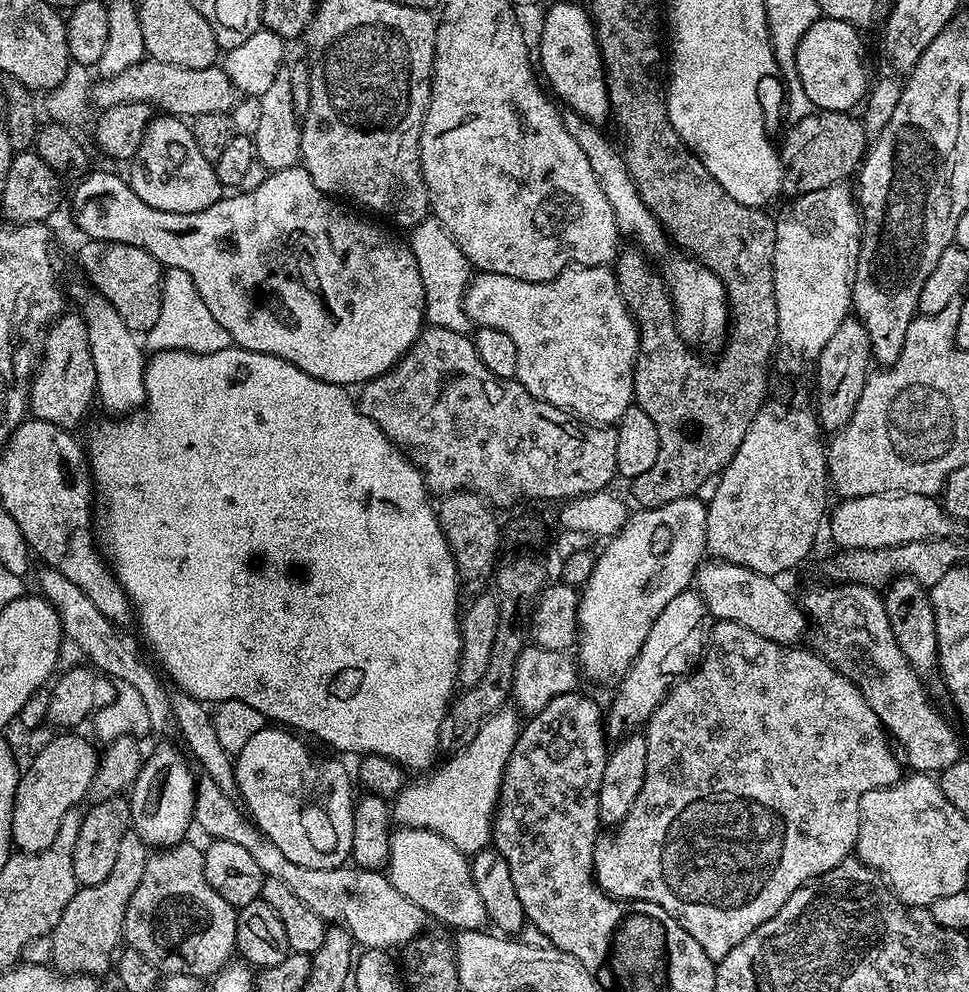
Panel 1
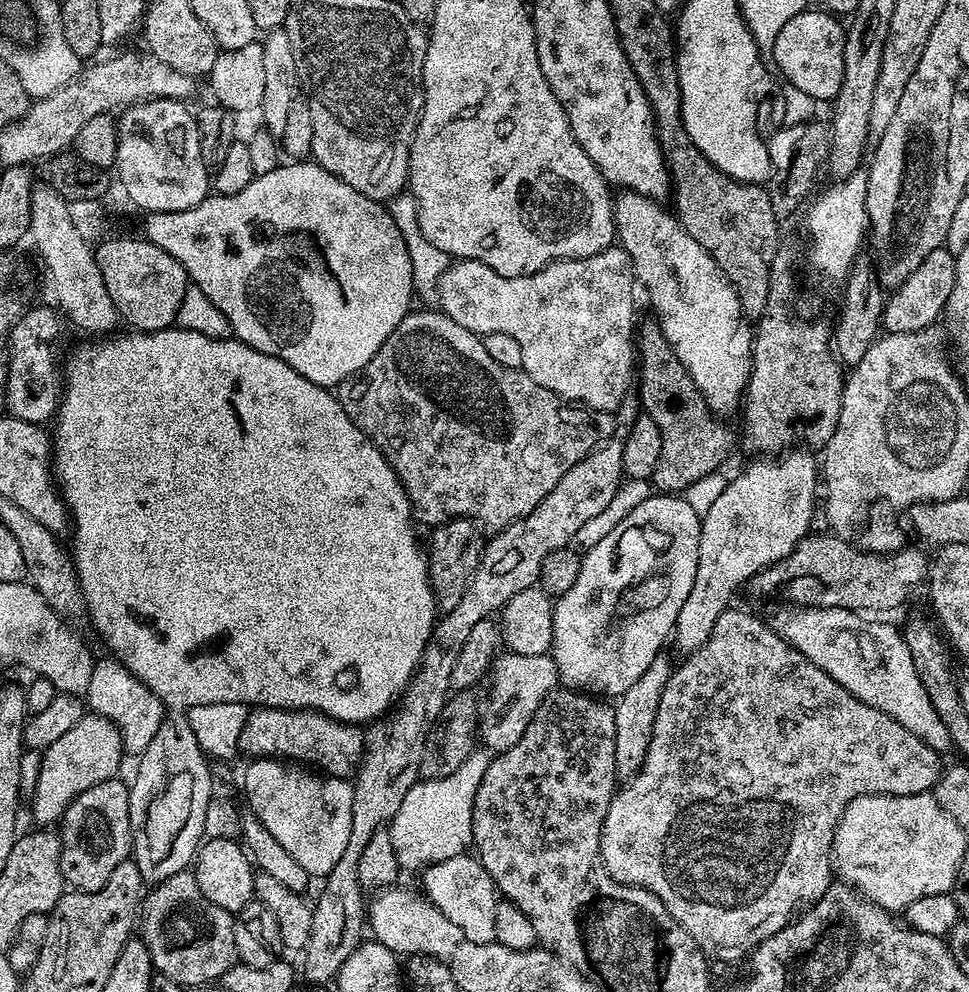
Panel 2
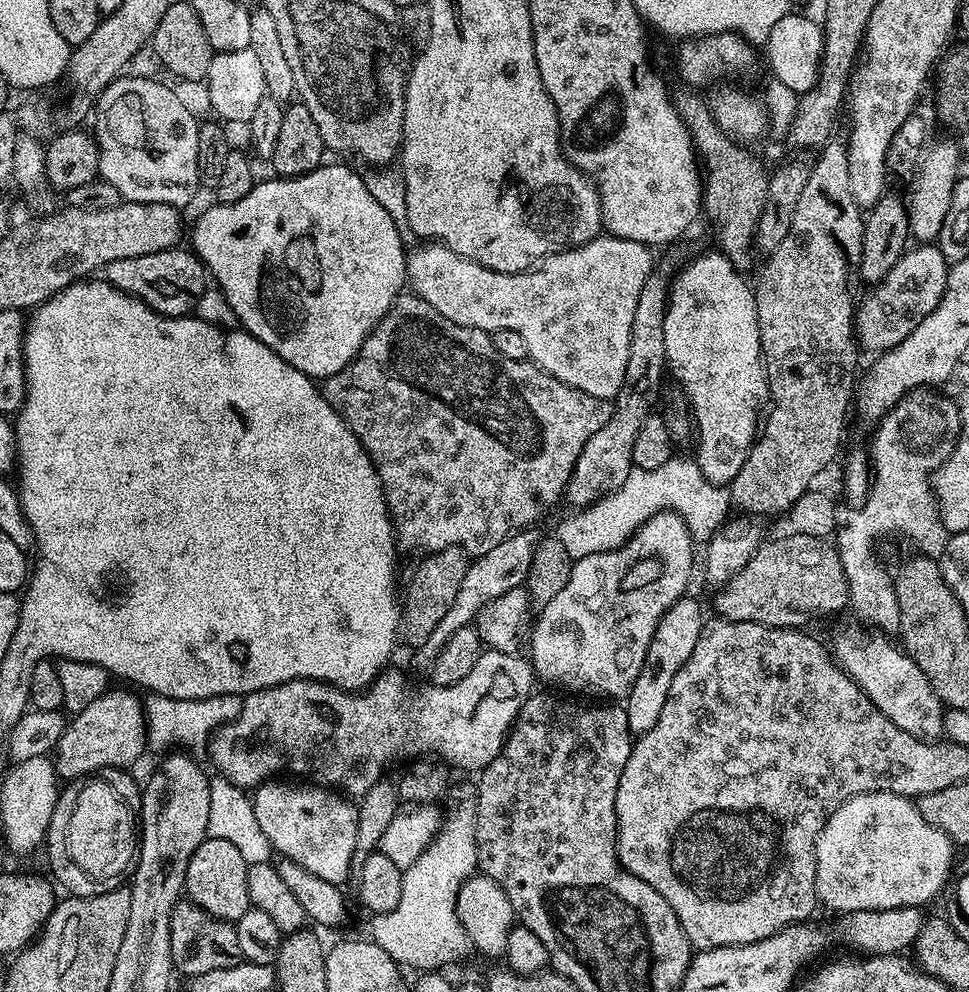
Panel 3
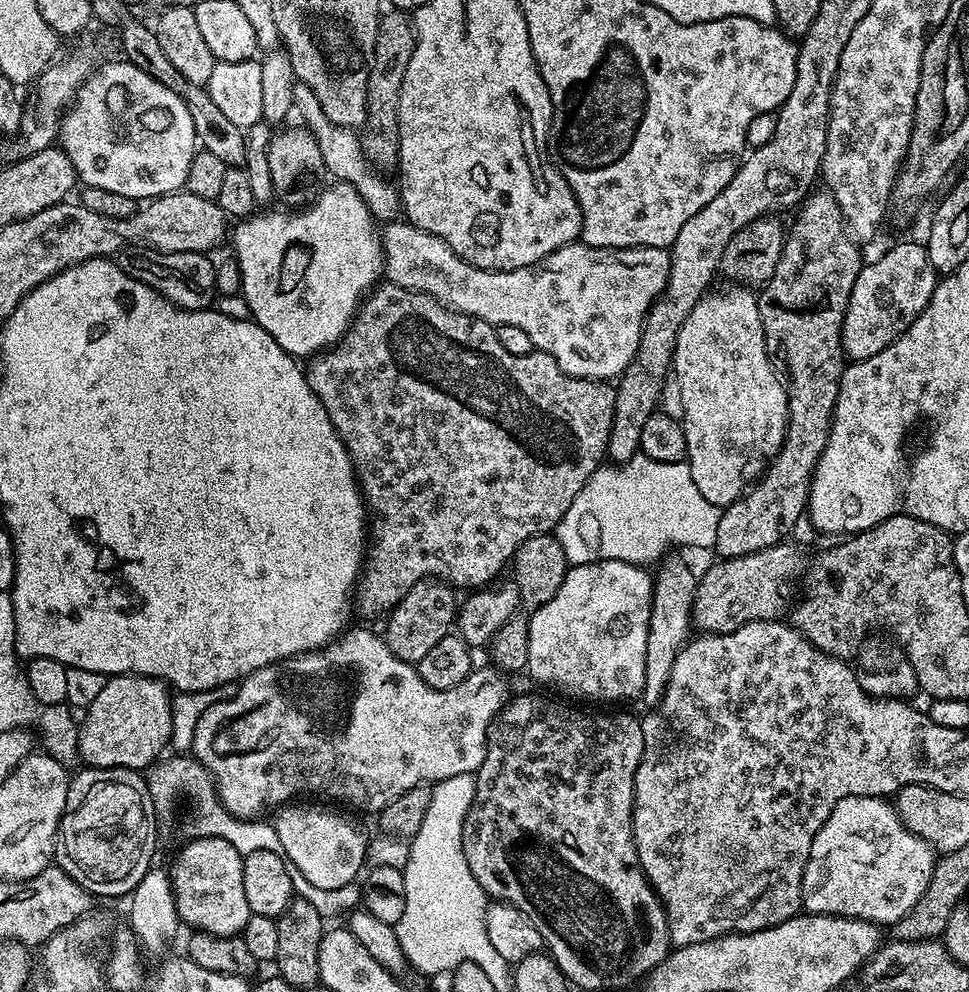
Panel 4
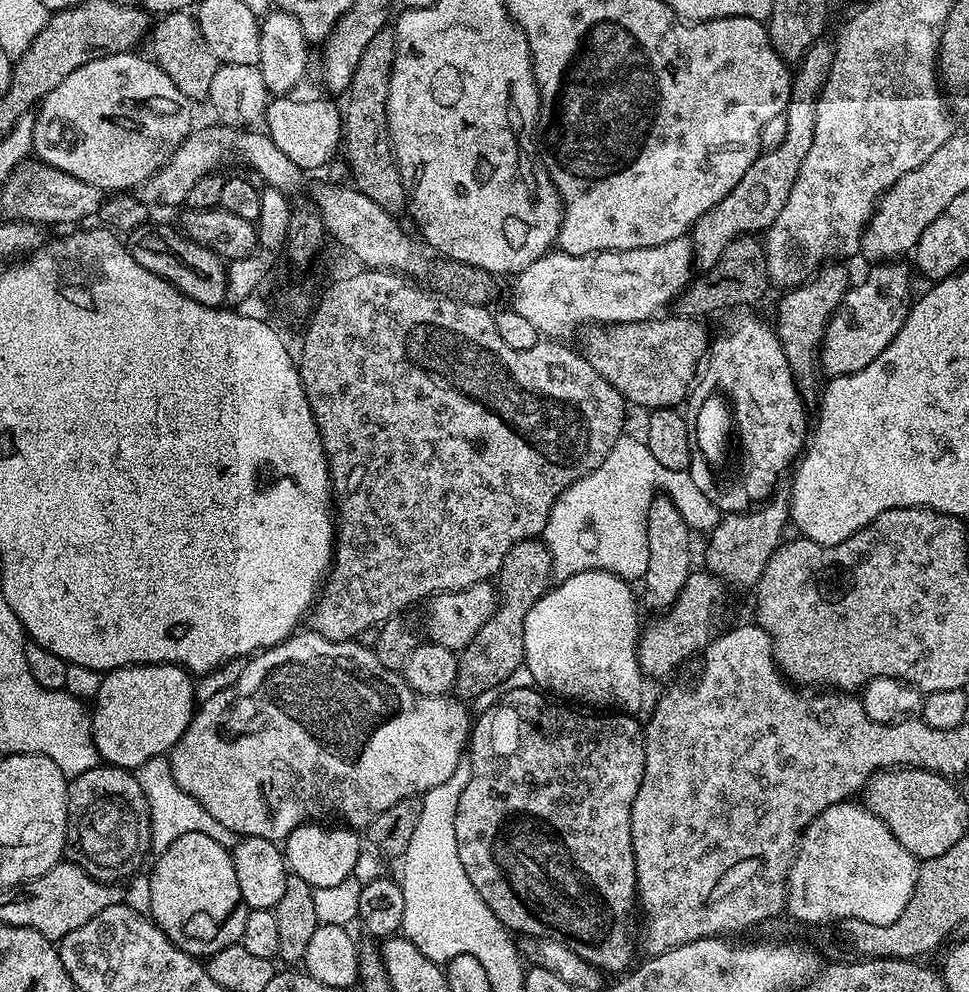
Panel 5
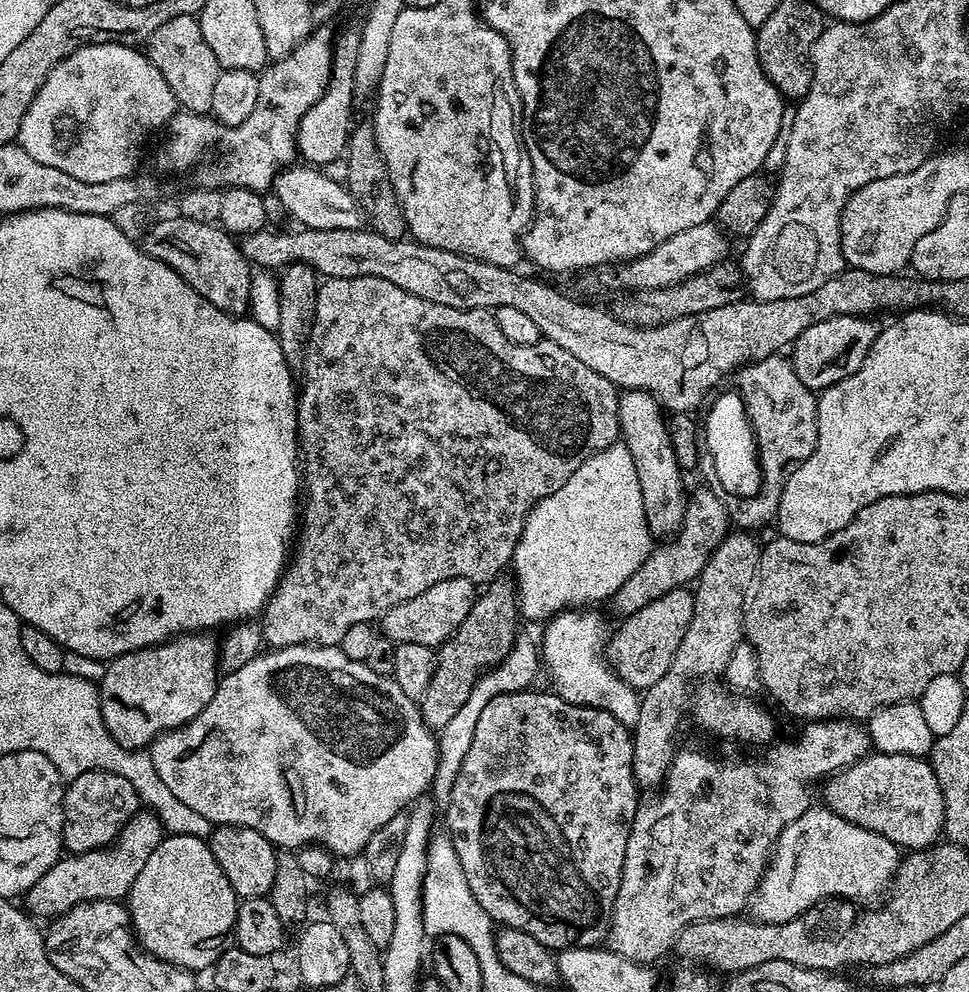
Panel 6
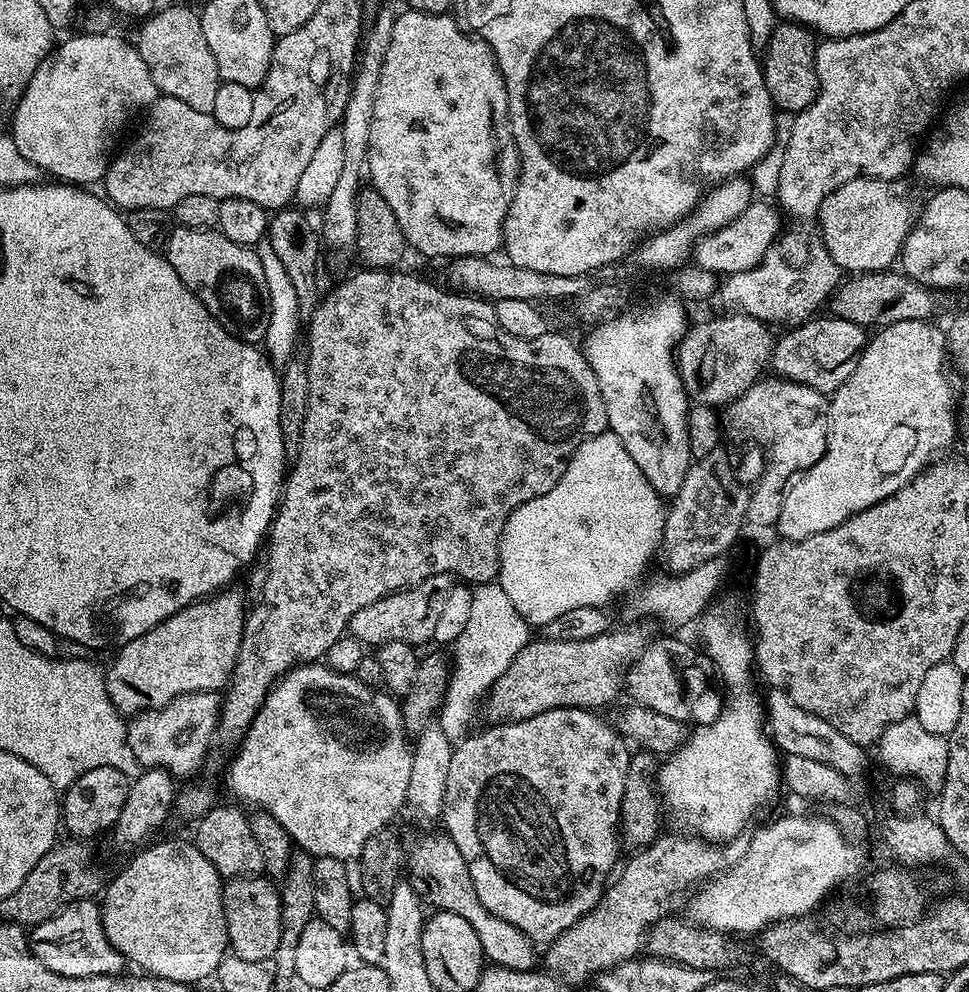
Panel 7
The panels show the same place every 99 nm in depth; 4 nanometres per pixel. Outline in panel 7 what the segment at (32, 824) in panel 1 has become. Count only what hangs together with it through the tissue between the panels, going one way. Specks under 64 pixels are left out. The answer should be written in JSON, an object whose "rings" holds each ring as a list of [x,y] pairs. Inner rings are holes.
{"rings":[[[221,590],[203,600],[195,600],[190,606],[178,610],[178,614],[158,622],[154,630],[146,630],[142,638],[119,645],[112,665],[107,665],[104,681],[110,700],[120,713],[131,718],[140,712],[149,712],[151,708],[165,708],[187,692],[220,692],[227,685],[242,646],[246,617],[243,594],[232,591]]]}

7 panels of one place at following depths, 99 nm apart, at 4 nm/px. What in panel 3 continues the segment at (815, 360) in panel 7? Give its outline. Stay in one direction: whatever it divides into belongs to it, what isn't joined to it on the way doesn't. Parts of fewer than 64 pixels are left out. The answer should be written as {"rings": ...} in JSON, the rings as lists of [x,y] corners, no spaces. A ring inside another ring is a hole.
{"rings":[[[920,242],[909,247],[903,256],[894,262],[890,274],[879,280],[868,297],[859,301],[854,317],[854,331],[861,349],[871,354],[888,351],[898,346],[930,310],[938,306],[948,285],[949,263],[942,250],[932,242]]]}

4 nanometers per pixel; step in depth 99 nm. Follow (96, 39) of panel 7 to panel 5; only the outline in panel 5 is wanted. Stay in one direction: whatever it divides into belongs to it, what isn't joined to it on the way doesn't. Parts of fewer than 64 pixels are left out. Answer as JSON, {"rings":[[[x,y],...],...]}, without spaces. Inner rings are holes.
{"rings":[[[135,51],[123,52],[122,54],[110,54],[86,62],[86,66],[78,66],[78,70],[74,70],[74,74],[66,74],[66,78],[62,78],[62,82],[58,82],[58,86],[54,86],[54,90],[50,90],[50,94],[44,96],[34,114],[36,125],[34,126],[32,151],[39,163],[48,164],[52,168],[62,170],[82,182],[90,182],[90,186],[103,188],[105,193],[124,194],[129,190],[139,189],[141,184],[145,184],[180,149],[181,142],[188,137],[188,133],[193,131],[194,128],[194,123],[192,124],[193,105],[181,94],[178,86],[174,86],[174,82],[170,82],[170,78],[166,78],[164,71],[147,55],[144,55],[145,57],[136,55]]]}

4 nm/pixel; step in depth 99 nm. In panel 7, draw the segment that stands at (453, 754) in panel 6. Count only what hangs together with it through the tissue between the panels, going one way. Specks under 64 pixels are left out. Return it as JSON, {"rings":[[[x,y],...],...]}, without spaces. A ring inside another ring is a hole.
{"rings":[[[499,582],[477,584],[471,589],[472,605],[468,608],[468,621],[450,651],[451,672],[448,677],[448,692],[438,713],[438,726],[446,738],[459,742],[469,735],[472,719],[488,691],[510,670],[514,658],[527,646],[530,639],[529,621],[517,610],[514,602],[506,598]]]}

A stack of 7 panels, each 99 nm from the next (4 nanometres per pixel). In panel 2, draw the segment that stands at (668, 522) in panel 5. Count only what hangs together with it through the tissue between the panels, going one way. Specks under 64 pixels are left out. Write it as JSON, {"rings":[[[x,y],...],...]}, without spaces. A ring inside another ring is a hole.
{"rings":[[[659,654],[650,662],[646,674],[626,690],[615,701],[614,707],[614,744],[617,781],[627,782],[642,770],[642,762],[646,762],[646,750],[650,750],[650,742],[654,734],[654,718],[658,718],[658,702],[662,702],[662,690],[666,690],[666,682],[674,671],[674,664],[667,660],[664,654]]]}

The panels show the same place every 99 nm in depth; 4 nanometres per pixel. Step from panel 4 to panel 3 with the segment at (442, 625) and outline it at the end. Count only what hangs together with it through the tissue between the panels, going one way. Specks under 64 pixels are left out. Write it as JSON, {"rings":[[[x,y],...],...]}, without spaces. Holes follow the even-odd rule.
{"rings":[[[447,548],[427,553],[424,560],[416,568],[412,581],[408,584],[408,593],[402,596],[402,636],[412,646],[426,642],[434,631],[434,626],[442,622],[446,610],[454,606],[454,598],[458,595],[458,586],[462,586],[462,578],[466,574],[470,560],[462,548]]]}

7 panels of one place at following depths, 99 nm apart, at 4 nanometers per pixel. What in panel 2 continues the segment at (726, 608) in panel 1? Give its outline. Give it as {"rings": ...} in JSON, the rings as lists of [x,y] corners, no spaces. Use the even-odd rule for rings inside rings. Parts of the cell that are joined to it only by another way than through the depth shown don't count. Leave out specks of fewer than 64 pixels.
{"rings":[[[792,604],[786,608],[778,609],[768,620],[769,627],[788,644],[794,646],[800,653],[814,662],[822,671],[834,678],[844,689],[849,690],[864,705],[873,706],[882,710],[887,716],[893,717],[900,726],[910,730],[920,740],[924,740],[931,749],[941,754],[946,754],[953,747],[949,730],[938,717],[938,712],[918,677],[914,667],[914,660],[910,655],[910,648],[906,645],[903,633],[897,628],[880,618],[869,618],[863,613],[858,613],[845,608],[818,607],[805,608]]]}

